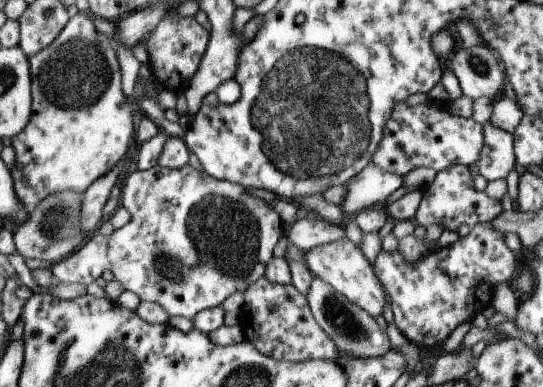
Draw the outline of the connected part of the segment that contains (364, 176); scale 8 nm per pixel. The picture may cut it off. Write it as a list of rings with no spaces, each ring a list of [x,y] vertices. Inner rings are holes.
[[[370,162],[358,175],[348,181],[347,193],[340,203],[346,216],[353,218],[355,213],[372,206],[383,206],[394,191],[404,186],[404,176],[384,171]]]

